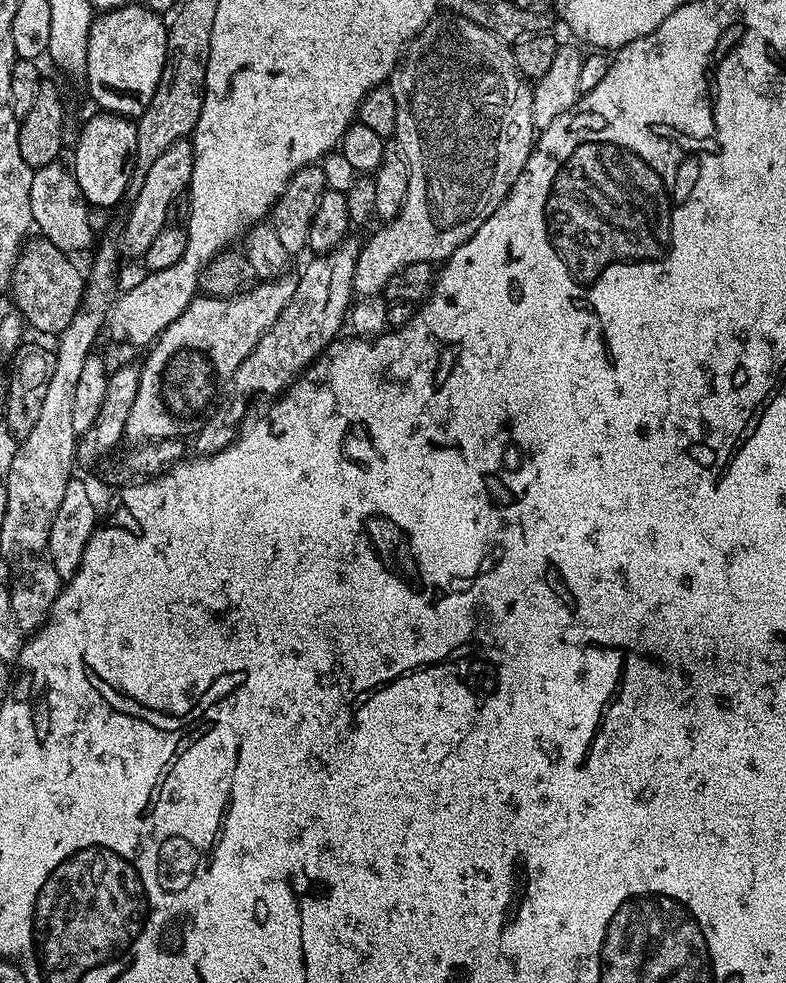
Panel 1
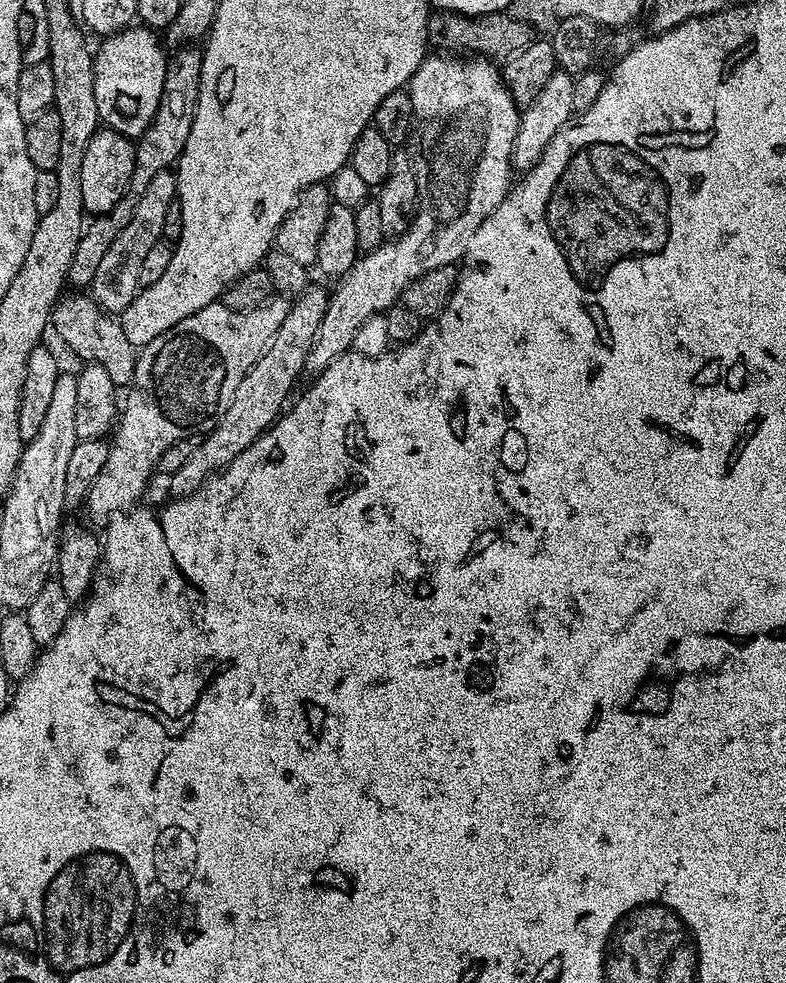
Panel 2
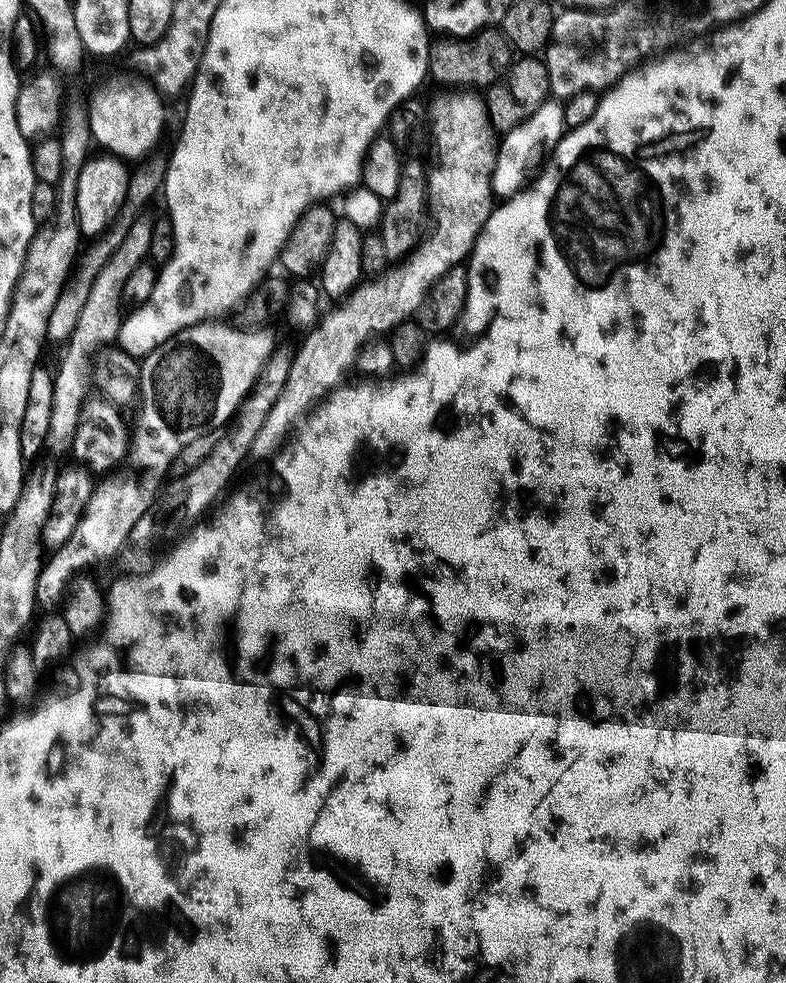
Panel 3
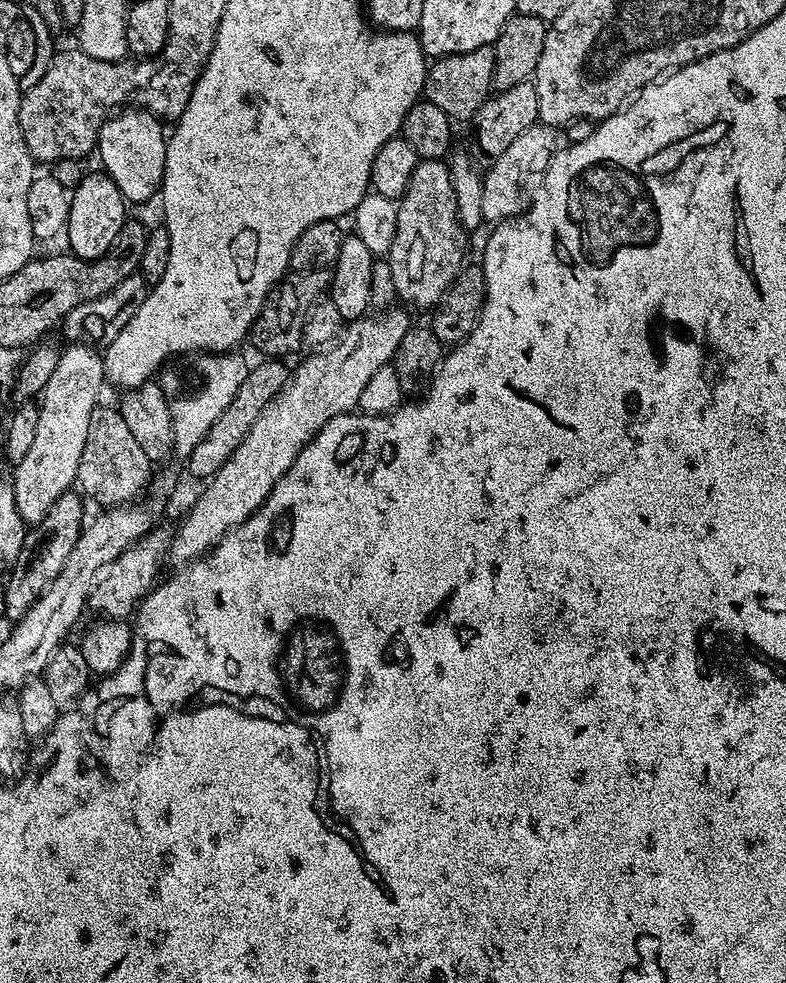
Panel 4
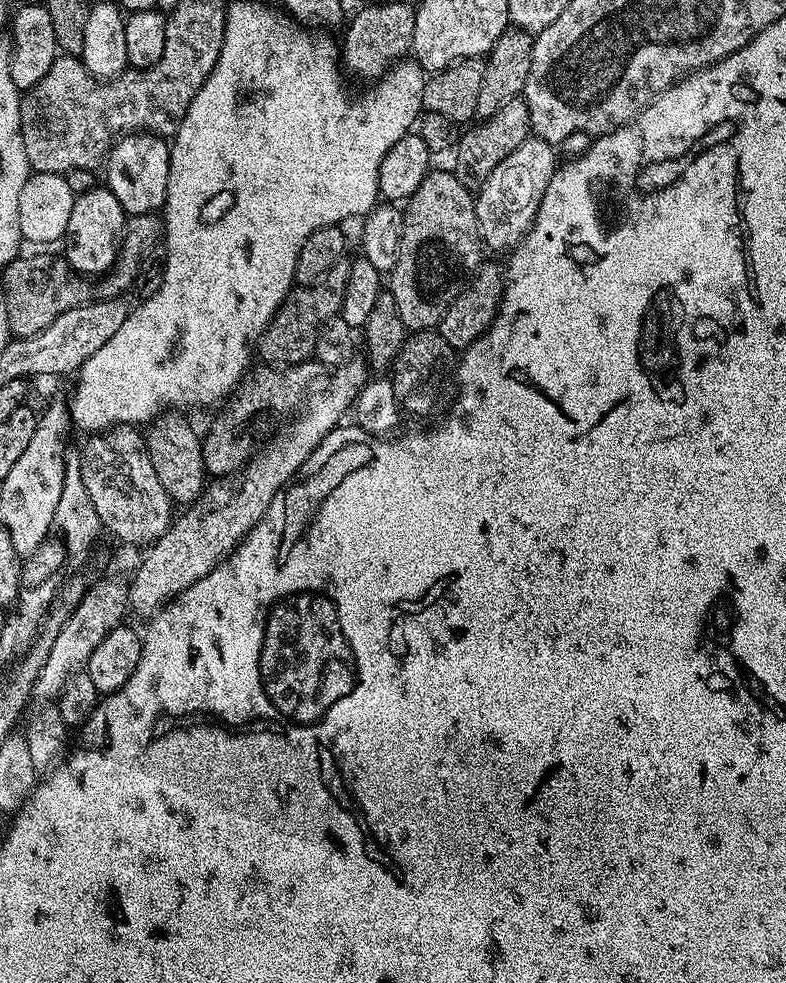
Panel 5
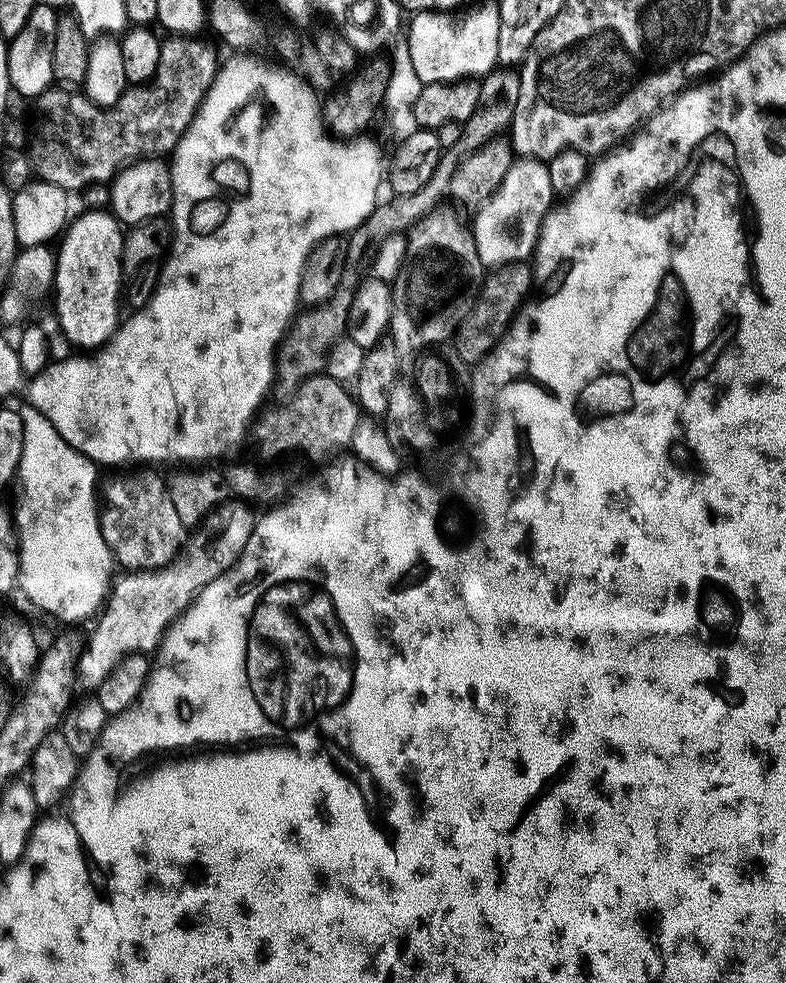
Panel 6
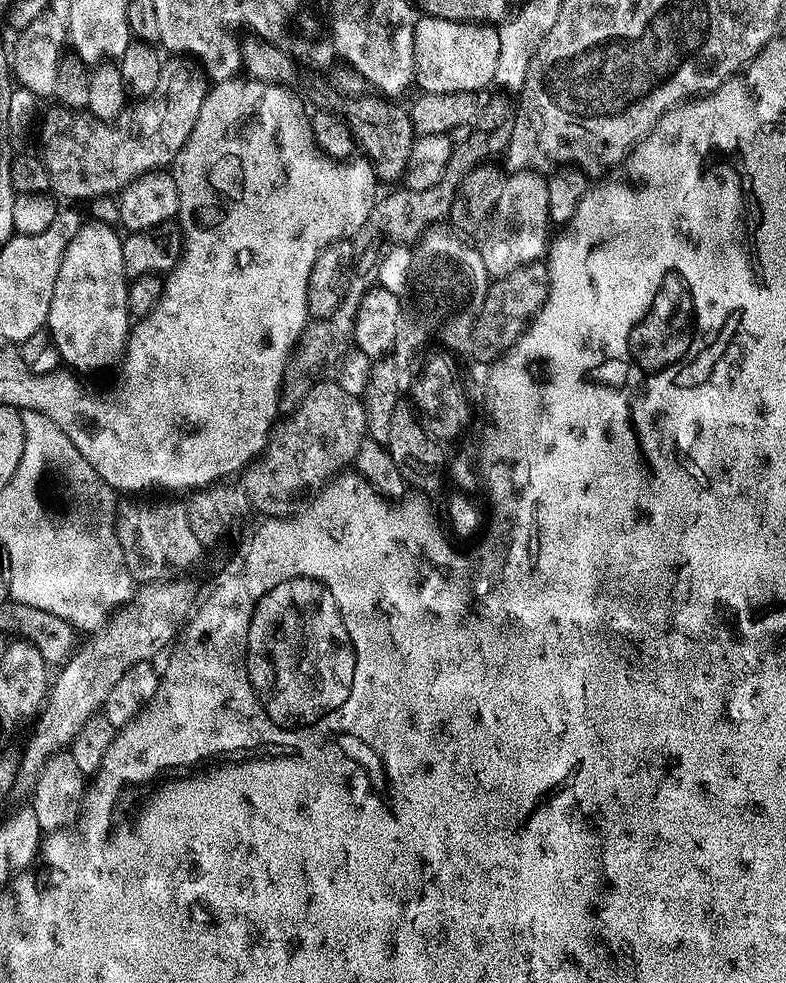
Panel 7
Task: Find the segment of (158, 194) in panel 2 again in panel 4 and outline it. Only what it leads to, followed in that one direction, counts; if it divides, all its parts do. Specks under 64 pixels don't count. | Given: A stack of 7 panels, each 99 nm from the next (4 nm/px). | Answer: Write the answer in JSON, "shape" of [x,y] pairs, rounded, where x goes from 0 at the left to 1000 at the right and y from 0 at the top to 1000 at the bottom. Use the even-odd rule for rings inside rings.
{"shape":[[[92,350],[76,359],[76,367],[64,380],[50,408],[48,430],[43,437],[43,451],[37,461],[17,475],[14,493],[19,513],[32,532],[47,533],[59,524],[75,505],[88,499],[97,489],[99,470],[109,452],[115,425],[125,414],[122,406],[127,394],[134,394],[132,364],[125,357],[107,350]]]}

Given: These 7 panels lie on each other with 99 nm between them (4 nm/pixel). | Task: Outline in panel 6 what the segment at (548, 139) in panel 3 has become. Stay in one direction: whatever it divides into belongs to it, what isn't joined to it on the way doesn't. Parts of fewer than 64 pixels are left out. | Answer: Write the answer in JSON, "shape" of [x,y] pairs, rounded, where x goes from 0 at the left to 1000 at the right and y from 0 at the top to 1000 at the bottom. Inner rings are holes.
{"shape":[[[681,161],[653,162],[644,181],[628,197],[604,213],[606,225],[599,225],[601,241],[606,244],[608,262],[622,274],[639,269],[660,269],[681,257],[687,242],[687,229],[705,208],[697,167]]]}

